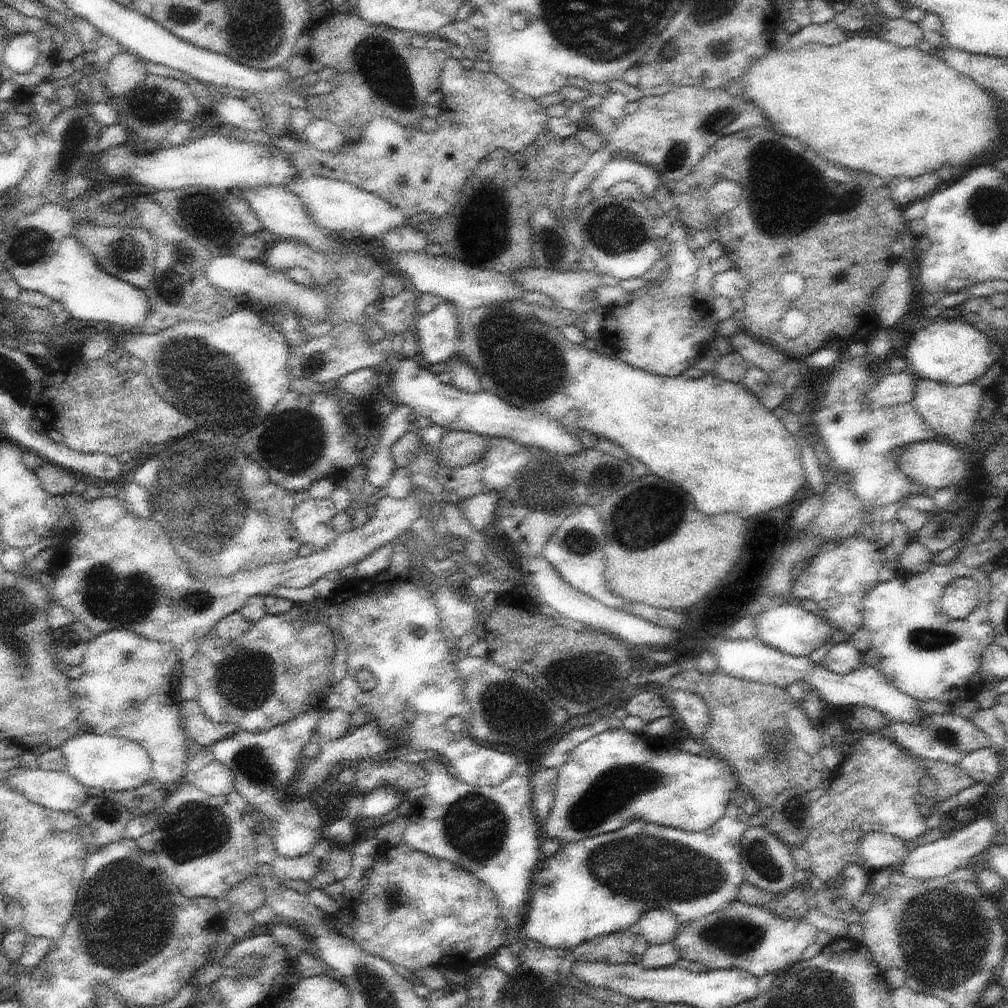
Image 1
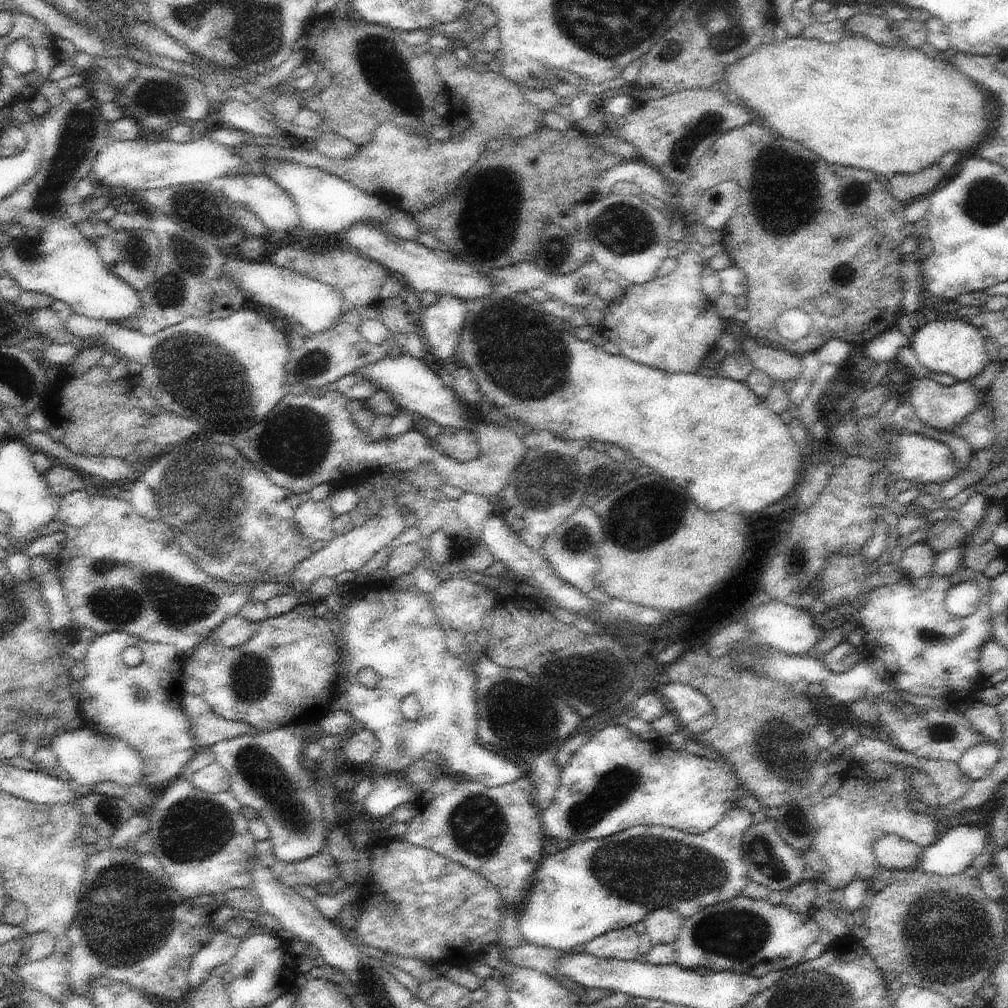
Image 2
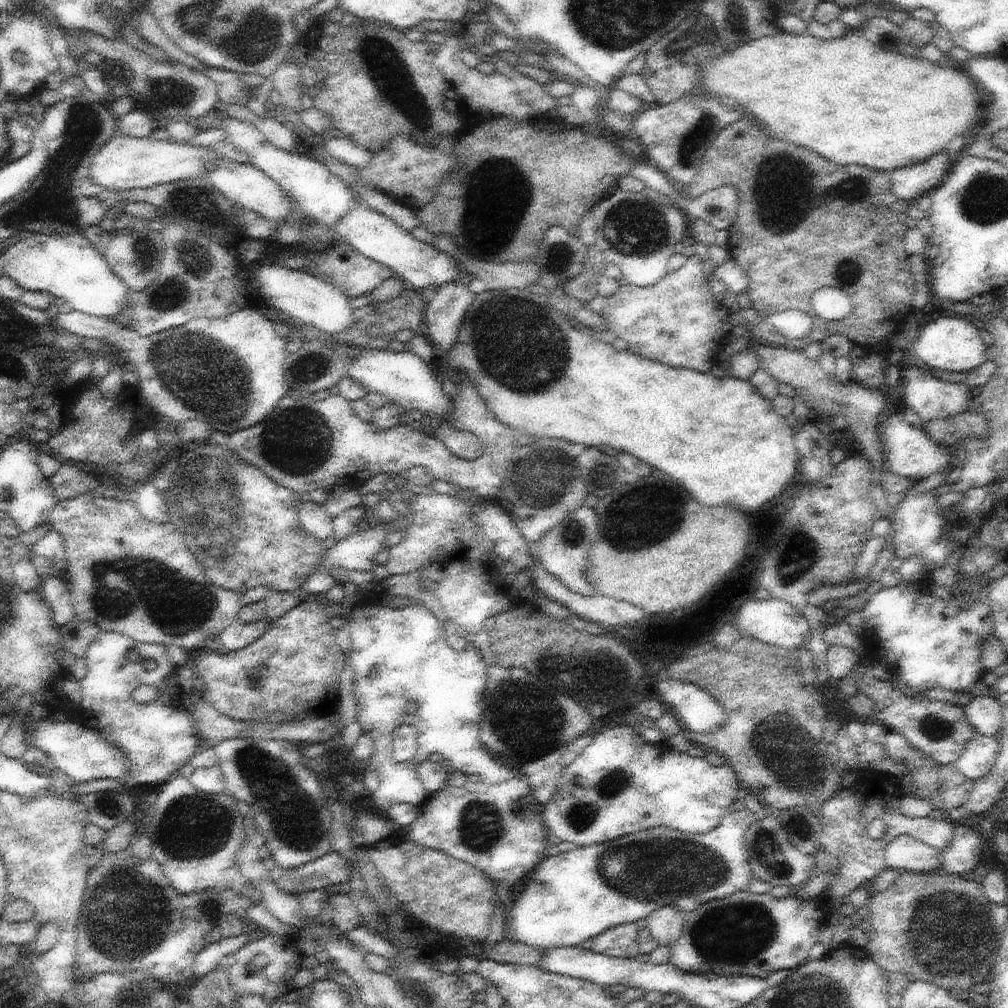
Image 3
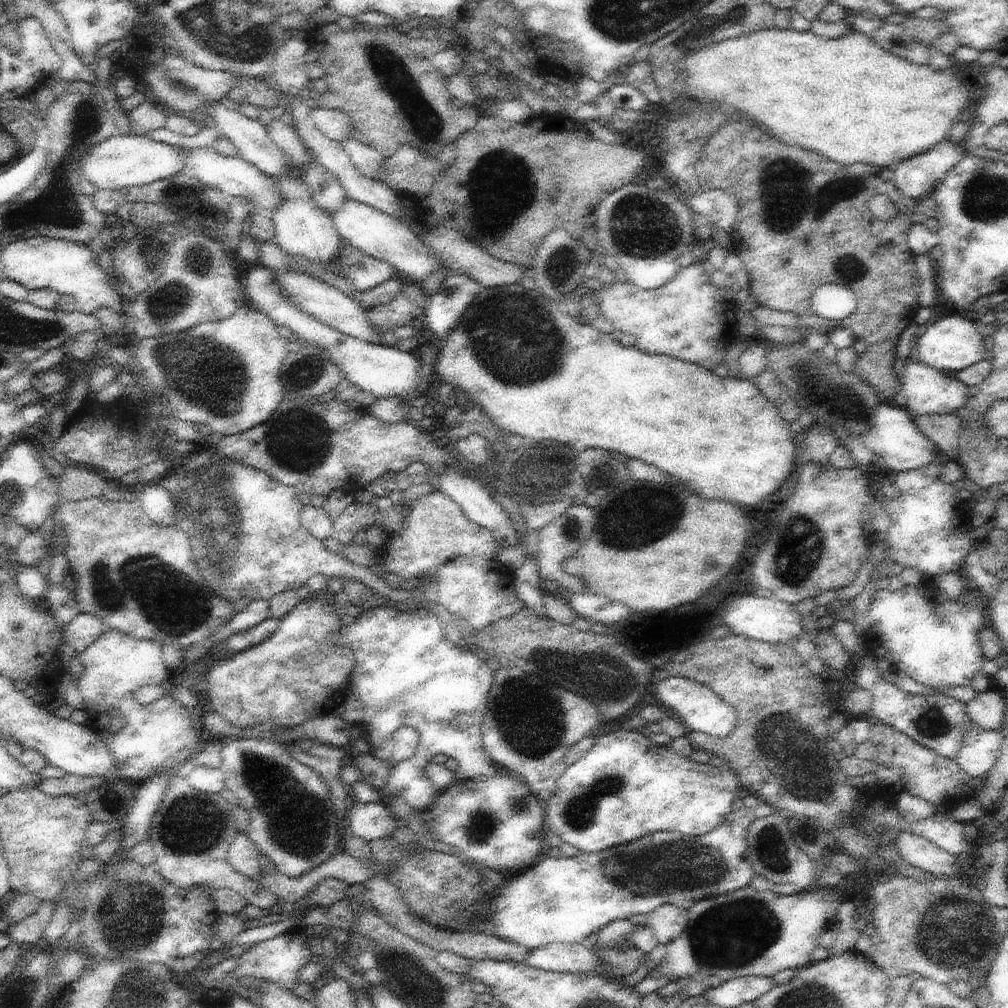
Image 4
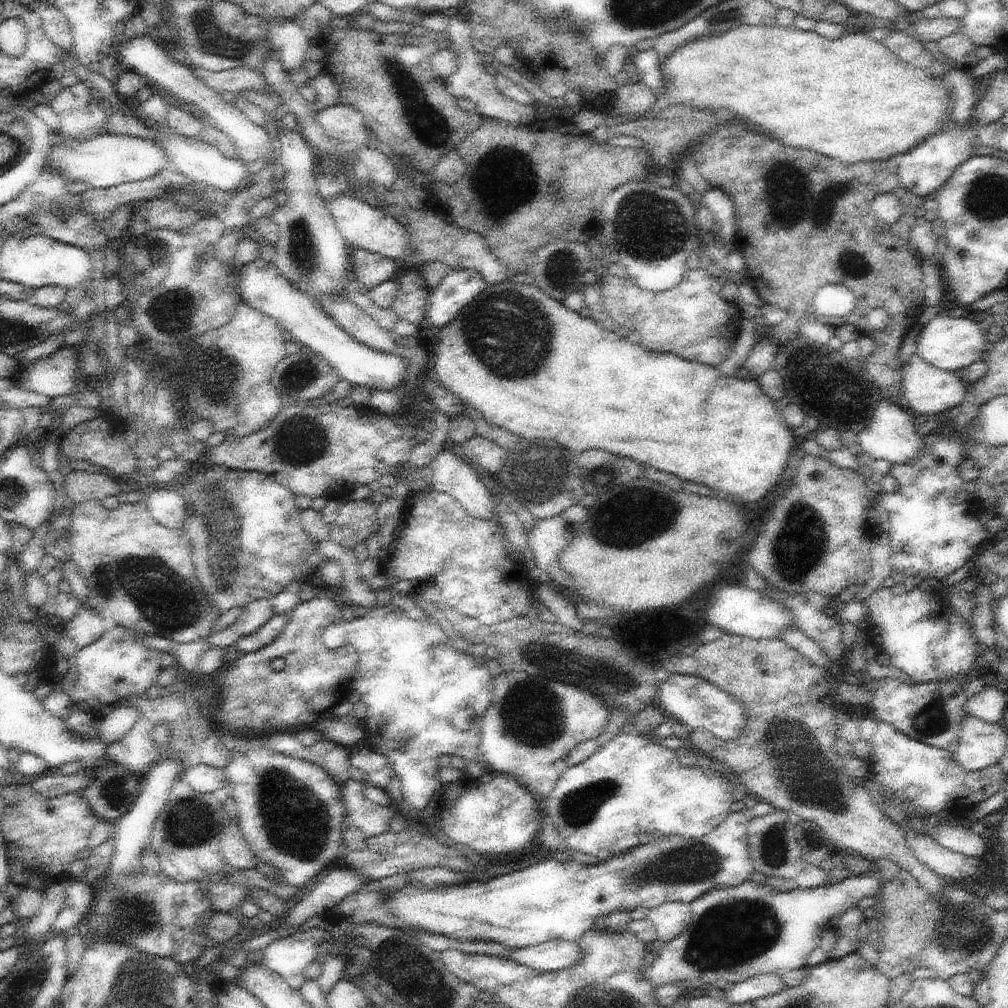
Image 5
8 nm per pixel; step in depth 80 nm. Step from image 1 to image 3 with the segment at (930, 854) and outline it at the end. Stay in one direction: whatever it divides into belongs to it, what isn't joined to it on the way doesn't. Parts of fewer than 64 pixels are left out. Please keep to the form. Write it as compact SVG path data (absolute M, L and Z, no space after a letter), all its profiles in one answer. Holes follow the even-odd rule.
M956 823L956 830L951 845L942 851L943 870L957 875L964 874L972 870L980 856L982 850L989 846L982 840L982 836L976 830L964 823Z

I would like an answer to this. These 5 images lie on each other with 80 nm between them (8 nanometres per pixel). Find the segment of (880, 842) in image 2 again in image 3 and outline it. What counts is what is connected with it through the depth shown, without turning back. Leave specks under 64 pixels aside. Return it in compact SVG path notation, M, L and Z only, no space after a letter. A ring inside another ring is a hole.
M909 834L892 840L885 850L885 859L890 871L944 872L942 851Z

